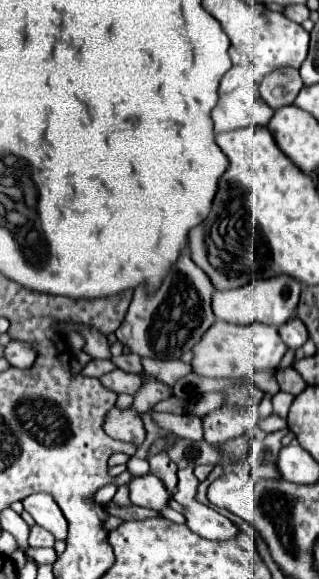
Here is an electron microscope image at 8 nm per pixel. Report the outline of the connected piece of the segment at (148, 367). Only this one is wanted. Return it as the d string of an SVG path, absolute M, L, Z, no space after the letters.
M142 359L144 365L144 373L154 375L158 381L166 383L166 385L174 385L178 379L182 379L184 375L188 375L192 371L192 367L184 361L172 359L172 361L154 361L154 359Z

